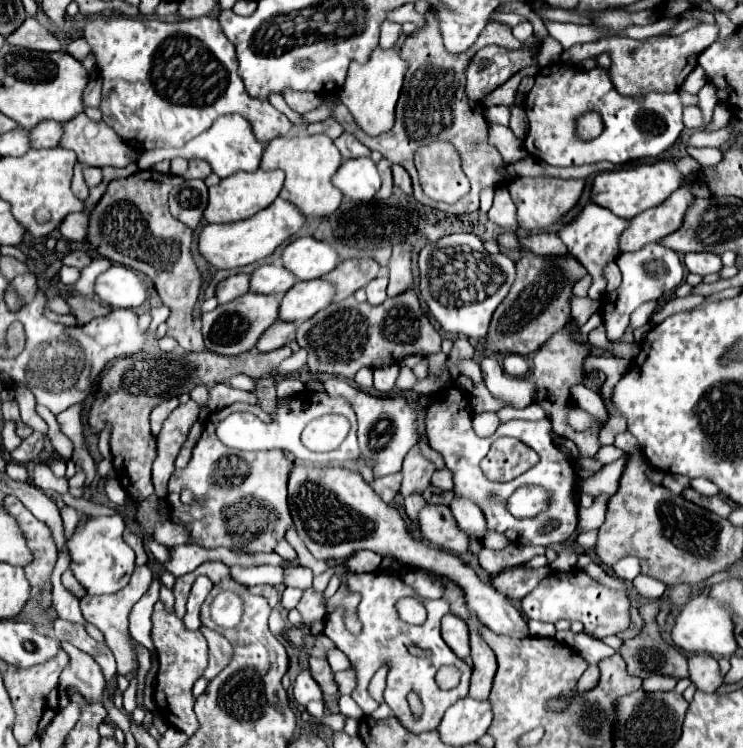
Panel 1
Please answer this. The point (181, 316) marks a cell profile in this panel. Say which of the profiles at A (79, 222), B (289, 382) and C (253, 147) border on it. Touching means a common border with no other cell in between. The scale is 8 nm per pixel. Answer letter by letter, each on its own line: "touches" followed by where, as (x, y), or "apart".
A: touches (86, 227)
B: apart
C: touches (204, 161)

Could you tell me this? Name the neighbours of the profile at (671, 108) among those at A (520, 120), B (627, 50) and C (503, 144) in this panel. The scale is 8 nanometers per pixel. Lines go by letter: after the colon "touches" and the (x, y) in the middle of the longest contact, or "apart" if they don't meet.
A: touches (528, 121)
B: touches (635, 95)
C: touches (524, 148)

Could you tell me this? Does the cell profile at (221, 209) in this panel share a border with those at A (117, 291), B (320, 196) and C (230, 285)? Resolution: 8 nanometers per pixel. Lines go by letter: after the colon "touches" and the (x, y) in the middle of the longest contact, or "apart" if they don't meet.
A: apart
B: touches (275, 169)
C: apart

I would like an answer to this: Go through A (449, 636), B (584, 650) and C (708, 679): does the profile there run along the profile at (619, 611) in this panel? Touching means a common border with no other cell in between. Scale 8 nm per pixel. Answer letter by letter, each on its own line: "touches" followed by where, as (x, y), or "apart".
A: apart
B: touches (591, 635)
C: apart

